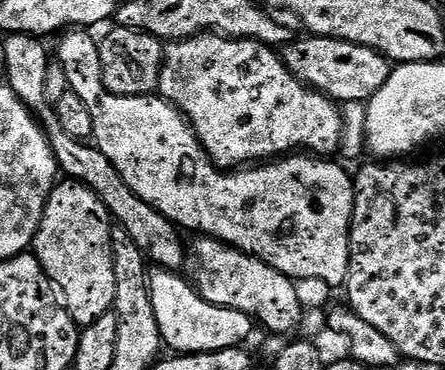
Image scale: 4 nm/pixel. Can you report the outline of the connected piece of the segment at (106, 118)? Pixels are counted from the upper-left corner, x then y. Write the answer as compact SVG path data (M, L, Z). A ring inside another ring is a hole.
M68 31L59 38L60 46L54 49L55 60L62 67L62 71L66 71L66 79L70 92L78 95L78 99L82 99L86 103L86 107L90 107L90 115L94 118L94 131L91 140L96 148L102 151L102 155L106 155L106 159L110 159L110 163L114 163L114 167L118 171L118 175L122 175L122 179L126 179L126 187L130 187L130 191L134 191L134 195L138 195L146 203L150 203L150 207L154 207L163 215L166 220L172 222L173 225L181 230L193 229L193 234L203 235L206 237L216 237L220 241L224 241L227 245L234 246L235 249L241 249L244 253L248 253L252 257L257 257L260 261L265 261L270 267L274 267L278 271L282 271L282 275L291 277L297 282L303 281L321 281L324 285L340 285L343 286L348 280L348 264L350 263L350 231L352 230L352 212L354 211L354 203L356 202L356 187L354 184L353 174L347 173L343 169L343 164L335 165L332 159L321 159L316 155L285 155L279 159L273 160L271 163L260 163L255 167L244 167L239 171L225 171L217 169L216 164L206 155L206 151L200 146L200 140L196 137L195 131L188 124L187 117L180 110L165 101L159 95L149 95L147 97L115 97L106 87L106 83L102 83L102 59L100 58L100 46L97 38L92 38L88 31Z

